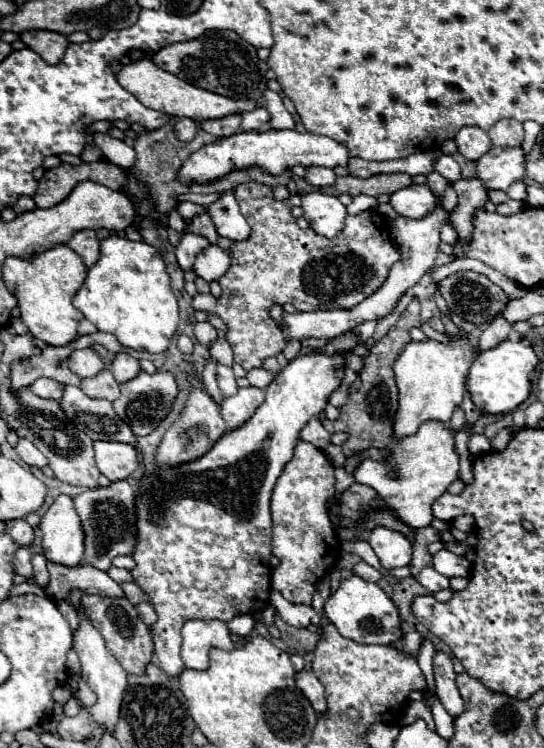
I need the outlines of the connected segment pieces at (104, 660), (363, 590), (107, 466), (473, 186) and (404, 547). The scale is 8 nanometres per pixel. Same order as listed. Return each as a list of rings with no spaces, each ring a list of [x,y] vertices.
[[[73,588],[69,592],[69,602],[75,608],[75,612],[79,614],[79,628],[73,632],[73,648],[79,654],[81,660],[81,676],[83,680],[91,686],[91,690],[97,694],[97,704],[91,708],[91,716],[95,722],[99,722],[101,726],[107,726],[107,730],[113,732],[115,722],[119,718],[119,710],[121,710],[121,702],[125,696],[125,688],[127,688],[127,672],[121,668],[119,660],[111,654],[111,650],[105,646],[103,636],[99,634],[99,630],[93,628],[91,620],[85,616],[83,606],[81,606],[81,598],[85,596],[85,590]]]
[[[357,574],[341,580],[337,592],[325,602],[325,614],[335,624],[341,636],[351,638],[359,644],[393,644],[403,638],[397,606],[377,584],[367,582]]]
[[[95,442],[97,468],[111,482],[125,480],[137,470],[135,448],[121,442]]]
[[[469,178],[469,180],[459,180],[453,184],[457,192],[457,206],[449,213],[453,227],[456,227],[459,242],[467,246],[473,236],[473,218],[477,216],[479,210],[485,208],[489,202],[489,190],[485,188],[481,178]]]
[[[379,526],[379,528],[371,530],[369,544],[373,546],[375,554],[379,556],[381,564],[387,570],[399,568],[399,566],[409,566],[409,562],[411,562],[413,542],[407,536],[403,536],[401,532]]]

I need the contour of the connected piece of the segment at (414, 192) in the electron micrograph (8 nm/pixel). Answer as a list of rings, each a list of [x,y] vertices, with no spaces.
[[[411,184],[403,190],[391,194],[391,206],[397,214],[407,218],[425,218],[441,204],[439,196],[427,184]]]

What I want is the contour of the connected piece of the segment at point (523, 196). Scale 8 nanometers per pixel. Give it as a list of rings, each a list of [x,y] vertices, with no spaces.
[[[519,180],[513,186],[509,186],[507,196],[509,198],[515,198],[515,200],[527,200],[527,182],[525,180]]]

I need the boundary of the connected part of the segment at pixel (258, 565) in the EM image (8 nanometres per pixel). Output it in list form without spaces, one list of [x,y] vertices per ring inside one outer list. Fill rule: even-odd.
[[[349,330],[335,338],[329,338],[321,348],[297,356],[279,374],[275,374],[273,382],[265,388],[265,402],[239,430],[227,432],[203,458],[175,468],[159,468],[141,480],[141,490],[135,498],[139,542],[133,560],[137,562],[137,568],[131,574],[135,576],[135,582],[147,592],[151,604],[157,610],[159,618],[155,626],[151,626],[151,636],[155,642],[157,664],[167,676],[179,678],[179,674],[185,670],[179,648],[181,628],[187,620],[217,618],[227,622],[237,614],[253,614],[255,610],[261,610],[269,604],[271,490],[283,466],[293,456],[295,444],[299,442],[299,432],[311,418],[323,412],[329,396],[339,388],[343,380],[345,356],[351,354],[359,344],[359,334]],[[175,506],[179,508],[179,512],[165,512],[165,508],[173,510]]]

